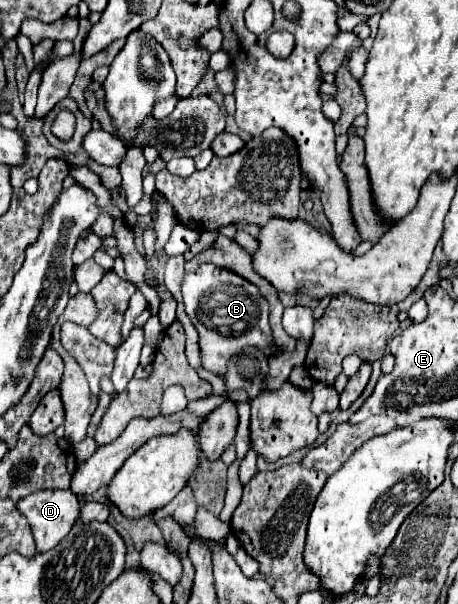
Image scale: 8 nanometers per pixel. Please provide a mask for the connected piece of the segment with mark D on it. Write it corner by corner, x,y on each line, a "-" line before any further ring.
38,490
26,496
24,500
20,500
18,510
26,516
30,524
30,530
36,542
36,552
46,552
56,544
60,544
64,536
68,536
68,532
72,530
72,526
80,516
80,502
78,502
78,496
72,494
70,490

